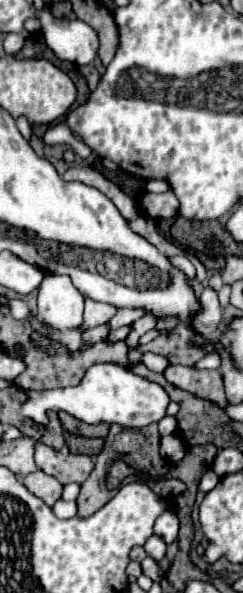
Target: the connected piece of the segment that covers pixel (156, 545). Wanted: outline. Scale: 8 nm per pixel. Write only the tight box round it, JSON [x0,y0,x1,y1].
[144,536,166,562]

